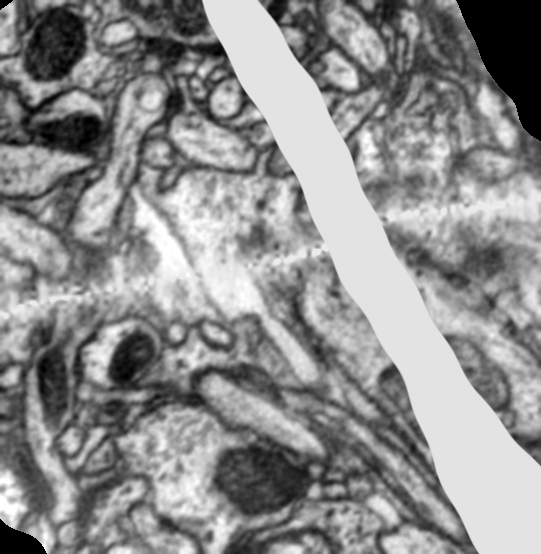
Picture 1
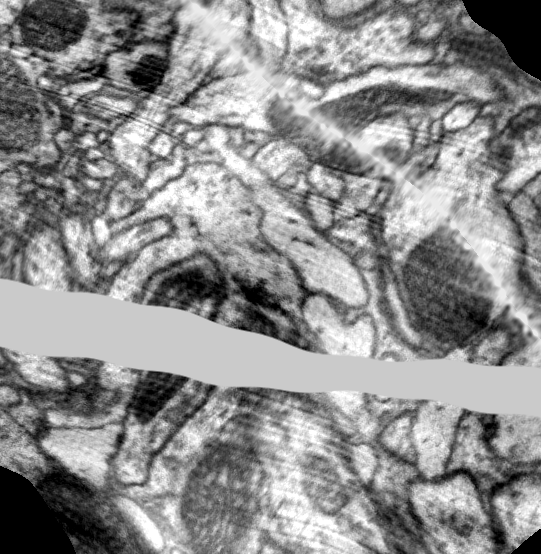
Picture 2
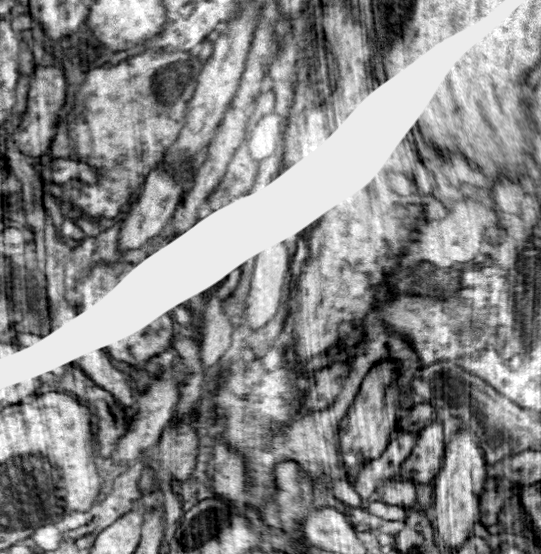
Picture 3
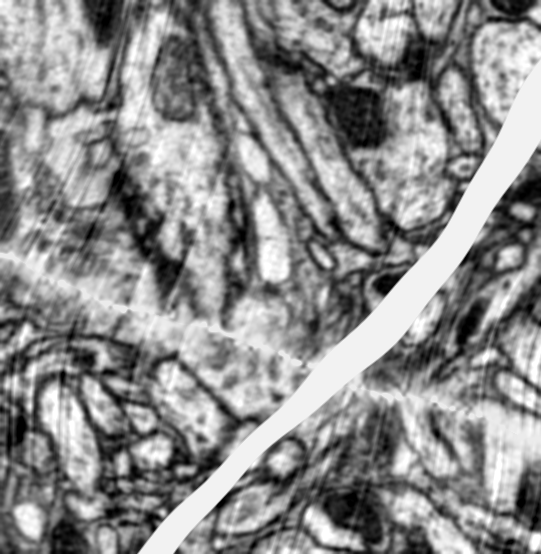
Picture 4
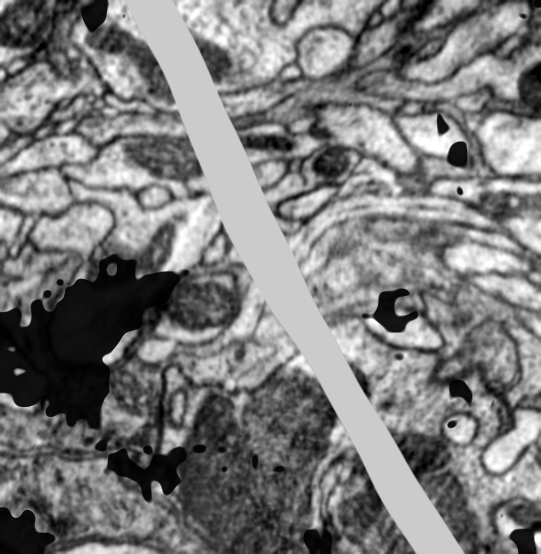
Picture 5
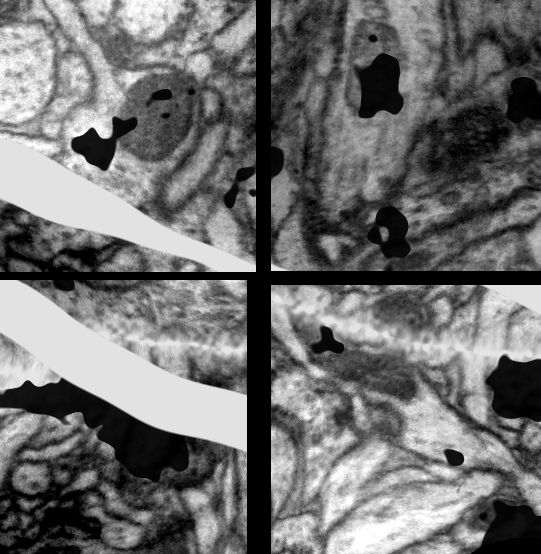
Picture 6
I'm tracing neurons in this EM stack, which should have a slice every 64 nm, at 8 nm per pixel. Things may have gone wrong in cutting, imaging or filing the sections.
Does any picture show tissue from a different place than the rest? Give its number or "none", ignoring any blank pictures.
5

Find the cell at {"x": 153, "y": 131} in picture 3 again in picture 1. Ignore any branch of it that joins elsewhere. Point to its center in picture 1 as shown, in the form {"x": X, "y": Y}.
{"x": 219, "y": 485}

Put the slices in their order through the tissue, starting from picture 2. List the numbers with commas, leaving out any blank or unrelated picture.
2, 6, 1, 4, 3

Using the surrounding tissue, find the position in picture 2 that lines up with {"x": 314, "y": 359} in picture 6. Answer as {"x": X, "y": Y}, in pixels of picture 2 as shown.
{"x": 389, "y": 84}

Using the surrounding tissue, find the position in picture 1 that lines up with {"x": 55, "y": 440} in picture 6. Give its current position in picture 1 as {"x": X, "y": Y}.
{"x": 251, "y": 127}

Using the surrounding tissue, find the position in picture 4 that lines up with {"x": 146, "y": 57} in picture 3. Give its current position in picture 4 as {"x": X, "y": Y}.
{"x": 372, "y": 78}

